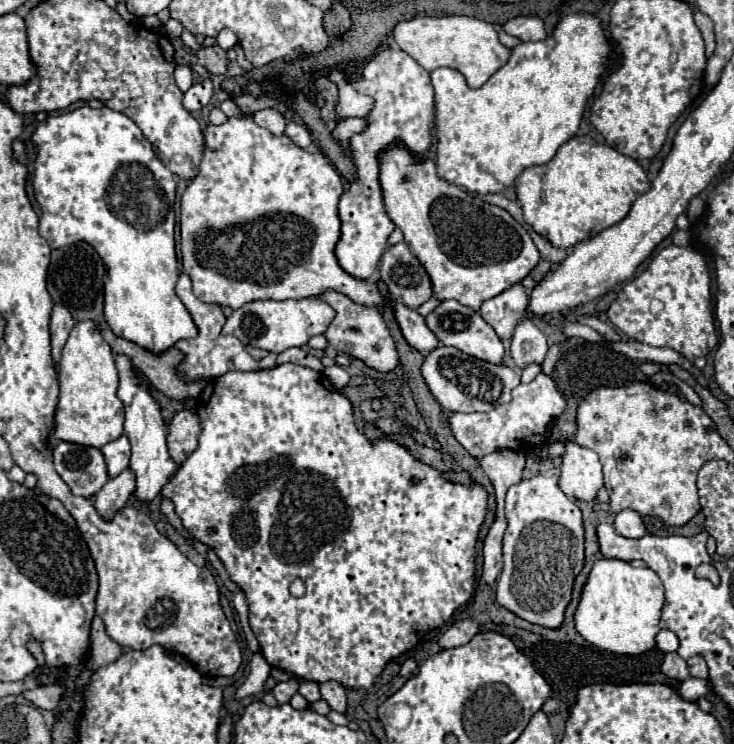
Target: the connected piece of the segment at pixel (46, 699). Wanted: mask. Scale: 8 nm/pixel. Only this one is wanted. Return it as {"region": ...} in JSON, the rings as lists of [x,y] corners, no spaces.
{"region":[[[54,682],[54,684],[46,684],[46,686],[38,686],[34,690],[26,690],[22,696],[26,700],[30,700],[34,706],[38,708],[46,708],[46,710],[56,710],[60,700],[64,698],[64,684],[62,682]]]}

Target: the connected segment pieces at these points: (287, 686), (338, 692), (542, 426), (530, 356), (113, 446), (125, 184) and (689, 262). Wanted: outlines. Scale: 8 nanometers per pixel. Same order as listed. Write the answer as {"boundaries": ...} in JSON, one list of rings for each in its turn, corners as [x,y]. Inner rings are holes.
{"boundaries":[[[[288,680],[288,682],[278,682],[272,690],[274,698],[278,700],[278,704],[286,704],[294,694],[298,692],[298,680]]],[[[324,682],[320,684],[320,694],[322,698],[330,704],[332,710],[336,712],[346,712],[346,688],[338,682]]],[[[538,374],[530,384],[520,384],[512,392],[512,402],[502,404],[490,412],[470,412],[470,414],[452,414],[450,416],[450,428],[456,440],[474,456],[482,458],[486,454],[492,454],[496,450],[508,448],[516,452],[526,452],[534,444],[544,440],[548,424],[560,416],[566,408],[564,398],[556,390],[556,384],[550,376]]],[[[524,318],[512,336],[510,354],[518,368],[526,368],[528,364],[542,364],[548,352],[546,336],[532,324],[530,318]],[[538,352],[538,356],[536,356]]],[[[122,434],[118,440],[108,442],[102,448],[102,454],[104,454],[106,466],[108,466],[108,476],[110,478],[118,476],[122,470],[128,468],[128,460],[130,460],[130,442],[128,442],[128,436]]],[[[84,106],[68,114],[46,118],[34,132],[32,142],[38,146],[32,186],[42,208],[40,236],[50,248],[62,248],[84,240],[100,254],[108,268],[104,282],[104,318],[112,332],[150,352],[164,352],[178,340],[196,336],[198,328],[174,292],[178,280],[174,252],[174,174],[156,158],[142,130],[122,112],[114,112],[106,106],[100,110]]],[[[672,244],[660,250],[640,276],[624,282],[606,314],[628,338],[648,346],[668,346],[688,360],[706,356],[718,344],[706,260],[692,248]]]]}

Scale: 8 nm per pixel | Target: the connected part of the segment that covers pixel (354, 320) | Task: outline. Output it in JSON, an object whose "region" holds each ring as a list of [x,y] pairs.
{"region":[[[334,290],[322,292],[318,298],[324,300],[326,304],[330,304],[336,312],[334,320],[330,322],[328,330],[324,332],[330,346],[334,346],[338,352],[344,352],[352,358],[362,360],[366,366],[370,366],[378,372],[392,372],[398,366],[398,352],[396,352],[394,340],[388,332],[388,326],[382,318],[382,312],[380,312],[378,306],[358,304],[358,302],[350,300],[348,296],[344,296],[340,292],[334,292]]]}

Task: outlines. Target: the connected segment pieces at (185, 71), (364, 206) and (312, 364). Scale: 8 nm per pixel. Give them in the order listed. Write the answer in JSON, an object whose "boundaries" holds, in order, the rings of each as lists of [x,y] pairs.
{"boundaries":[[[[176,66],[176,72],[174,72],[174,80],[176,80],[176,86],[186,92],[190,86],[192,86],[192,70],[188,66]]],[[[378,50],[360,70],[360,76],[352,80],[352,86],[376,100],[370,110],[368,130],[356,134],[350,142],[350,152],[354,156],[358,178],[352,182],[348,192],[342,194],[338,204],[340,218],[340,240],[336,244],[336,258],[344,272],[354,278],[368,280],[378,268],[380,256],[384,254],[386,240],[394,230],[392,220],[386,214],[382,190],[378,184],[378,154],[386,150],[392,142],[406,144],[414,154],[426,156],[432,144],[432,124],[434,124],[434,88],[430,74],[406,52],[402,50]]],[[[288,348],[288,350],[284,350],[284,352],[278,354],[278,360],[276,362],[278,364],[294,362],[294,364],[300,364],[300,366],[308,366],[308,368],[312,368],[316,372],[322,372],[324,370],[324,366],[320,364],[320,360],[316,356],[312,356],[312,354],[308,354],[306,348]]]]}

